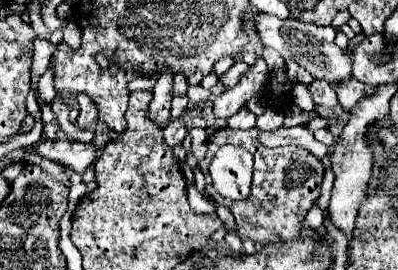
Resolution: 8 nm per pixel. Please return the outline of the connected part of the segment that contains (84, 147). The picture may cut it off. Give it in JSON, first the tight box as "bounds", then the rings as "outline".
{"bounds":[24,140,96,174],"outline":[[[38,140],[36,144],[30,144],[24,148],[26,154],[36,154],[40,158],[48,158],[52,162],[60,162],[68,168],[72,168],[76,174],[84,174],[86,168],[96,158],[96,148],[92,144],[82,142],[70,142],[70,140]]]}

